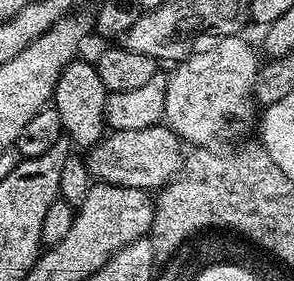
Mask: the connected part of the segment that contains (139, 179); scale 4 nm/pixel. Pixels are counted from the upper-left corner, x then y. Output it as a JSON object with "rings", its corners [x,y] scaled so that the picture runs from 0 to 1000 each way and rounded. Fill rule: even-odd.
{"rings":[[[561,438],[490,448],[490,463],[378,466],[286,555],[323,644],[381,662],[537,676],[605,619],[626,566],[626,512]]]}

